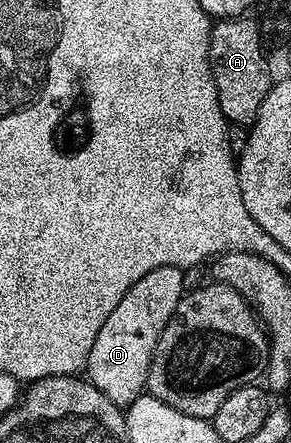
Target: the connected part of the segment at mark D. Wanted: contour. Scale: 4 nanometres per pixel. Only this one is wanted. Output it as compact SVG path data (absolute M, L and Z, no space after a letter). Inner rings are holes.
M178 266L154 268L154 272L146 272L146 276L142 276L142 280L138 280L138 284L134 284L130 292L122 296L122 300L118 300L118 308L114 308L114 312L106 316L106 324L102 324L102 328L98 331L94 348L90 348L90 356L86 363L86 377L94 384L94 388L98 388L98 392L102 392L102 396L106 396L106 400L110 400L116 406L127 408L133 400L145 393L154 348L170 316L174 316L174 308L178 308L181 298L186 293L184 274L185 271Z

